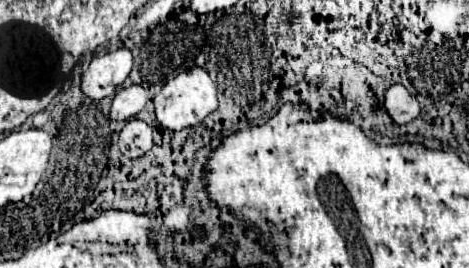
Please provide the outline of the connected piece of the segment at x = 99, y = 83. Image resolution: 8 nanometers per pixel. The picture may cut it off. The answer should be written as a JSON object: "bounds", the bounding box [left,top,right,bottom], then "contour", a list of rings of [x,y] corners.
{"bounds":[82,48,132,100],"contour":[[[120,48],[104,56],[94,56],[90,68],[82,74],[82,92],[92,100],[102,100],[116,92],[132,70],[132,52]]]}

